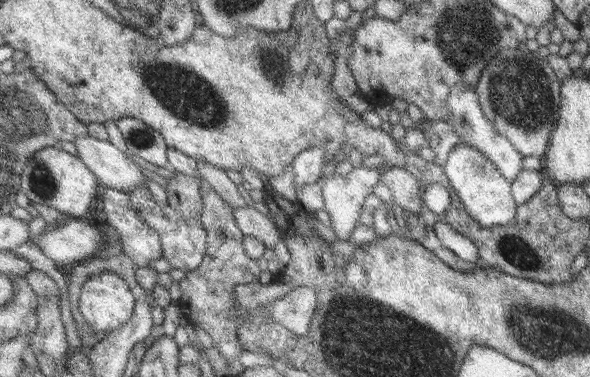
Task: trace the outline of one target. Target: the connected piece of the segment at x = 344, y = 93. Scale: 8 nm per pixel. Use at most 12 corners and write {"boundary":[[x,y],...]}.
{"boundary":[[356,28],[339,38],[333,92],[359,116],[373,107],[360,96],[349,59]]}

